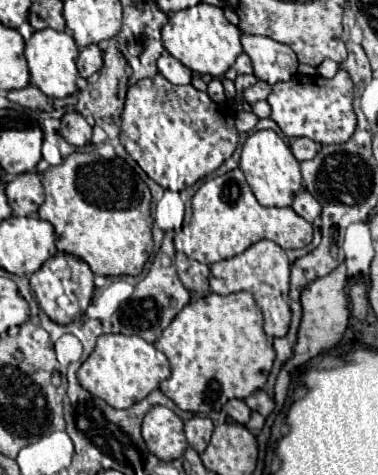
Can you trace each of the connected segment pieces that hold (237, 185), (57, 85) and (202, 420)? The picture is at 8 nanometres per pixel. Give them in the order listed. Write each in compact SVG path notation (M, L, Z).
M232 169L200 185L192 197L190 231L194 241L190 257L206 265L230 259L260 239L270 239L282 249L300 249L312 241L312 225L294 213L292 207L262 207L240 169Z
M50 28L34 31L24 49L32 85L36 85L48 97L68 97L68 95L76 93L76 77L78 77L76 57L78 57L78 53L80 51L70 33L54 31Z
M192 417L184 421L184 435L188 439L188 445L194 447L198 453L202 453L210 443L212 431L214 431L214 423L208 417Z

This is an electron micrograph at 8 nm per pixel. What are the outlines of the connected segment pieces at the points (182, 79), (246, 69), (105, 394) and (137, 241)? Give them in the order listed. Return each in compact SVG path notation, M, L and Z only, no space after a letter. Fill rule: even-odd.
M164 51L158 59L158 71L174 85L188 85L192 81L192 71L184 67L176 57L172 57L168 51Z
M242 53L238 59L236 59L236 63L228 69L228 73L226 75L222 75L222 77L228 77L228 79L234 79L236 75L246 75L252 74L253 67L250 60L250 57L246 55L246 53Z
M100 335L94 351L78 369L78 381L92 395L104 399L116 409L128 409L142 401L148 393L158 389L158 385L168 379L170 365L162 351L152 343L140 339L138 335Z
M74 151L60 165L48 167L42 173L44 203L38 209L40 219L54 225L56 247L62 253L70 253L90 265L96 275L140 275L144 263L152 253L152 233L150 233L150 189L144 179L120 157L104 159L98 153Z

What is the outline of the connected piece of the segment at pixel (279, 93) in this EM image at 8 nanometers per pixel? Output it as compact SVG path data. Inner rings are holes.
M340 69L332 79L324 79L320 75L294 75L286 83L272 85L272 93L266 101L272 109L270 117L278 123L286 137L308 137L320 145L340 145L346 143L356 129L352 79L344 69Z

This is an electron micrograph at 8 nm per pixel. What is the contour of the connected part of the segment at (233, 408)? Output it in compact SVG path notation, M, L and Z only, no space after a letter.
M230 399L224 409L226 409L226 415L230 419L234 419L236 423L242 423L244 425L250 419L250 409L248 409L248 405L242 399Z

